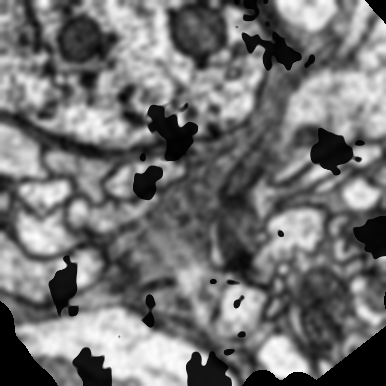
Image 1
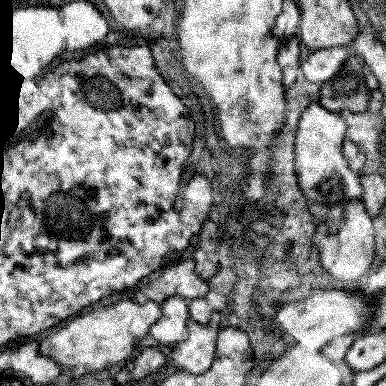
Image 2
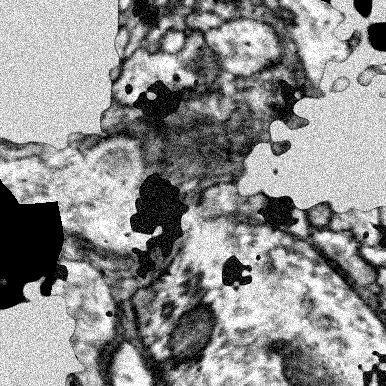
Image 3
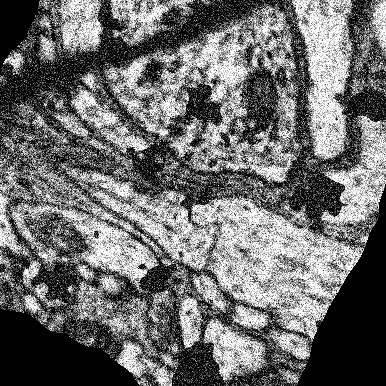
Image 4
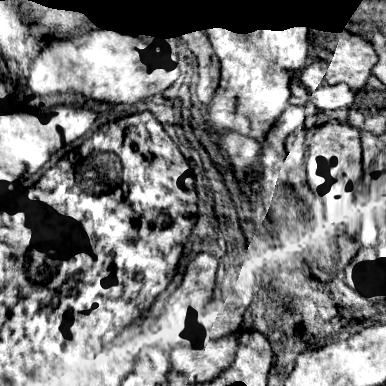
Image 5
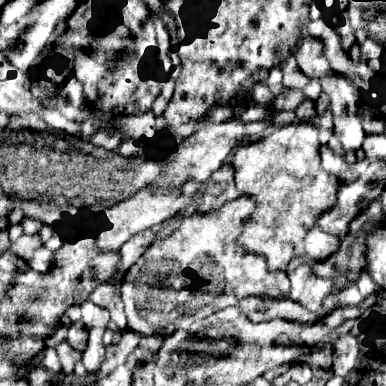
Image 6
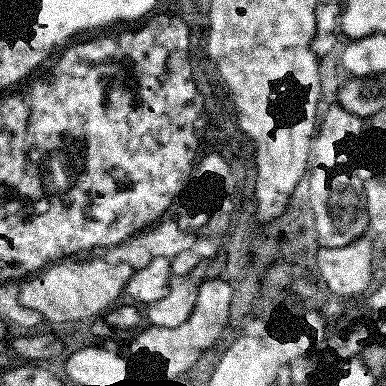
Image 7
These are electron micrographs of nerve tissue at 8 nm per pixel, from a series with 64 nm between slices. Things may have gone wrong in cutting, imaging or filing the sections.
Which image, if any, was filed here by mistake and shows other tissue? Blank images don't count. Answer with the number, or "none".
6

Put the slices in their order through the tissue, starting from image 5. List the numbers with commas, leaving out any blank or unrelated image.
5, 1, 3, 2, 4, 7

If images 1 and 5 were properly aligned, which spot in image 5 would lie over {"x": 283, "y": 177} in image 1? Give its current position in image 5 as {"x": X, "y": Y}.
{"x": 264, "y": 186}

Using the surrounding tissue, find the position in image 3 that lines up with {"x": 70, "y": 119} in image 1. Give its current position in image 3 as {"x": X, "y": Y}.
{"x": 338, "y": 300}

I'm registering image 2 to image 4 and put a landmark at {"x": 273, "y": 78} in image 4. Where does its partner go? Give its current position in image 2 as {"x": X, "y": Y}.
{"x": 85, "y": 85}

